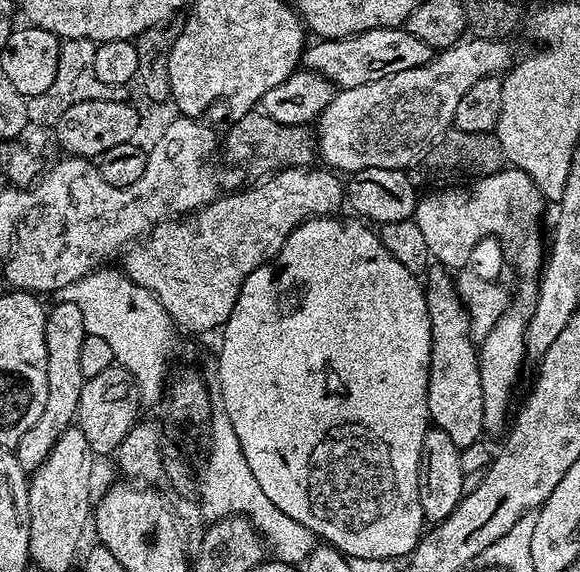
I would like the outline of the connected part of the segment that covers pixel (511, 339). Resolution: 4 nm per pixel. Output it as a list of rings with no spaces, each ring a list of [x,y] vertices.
[[[525,281],[521,290],[515,293],[516,300],[506,309],[504,315],[491,327],[486,337],[480,338],[479,356],[481,358],[481,382],[483,383],[483,423],[486,430],[492,431],[501,425],[505,417],[505,408],[509,405],[509,396],[517,385],[517,376],[521,373],[521,364],[527,361],[525,351],[525,329],[529,326],[529,316],[533,313],[537,285]]]

